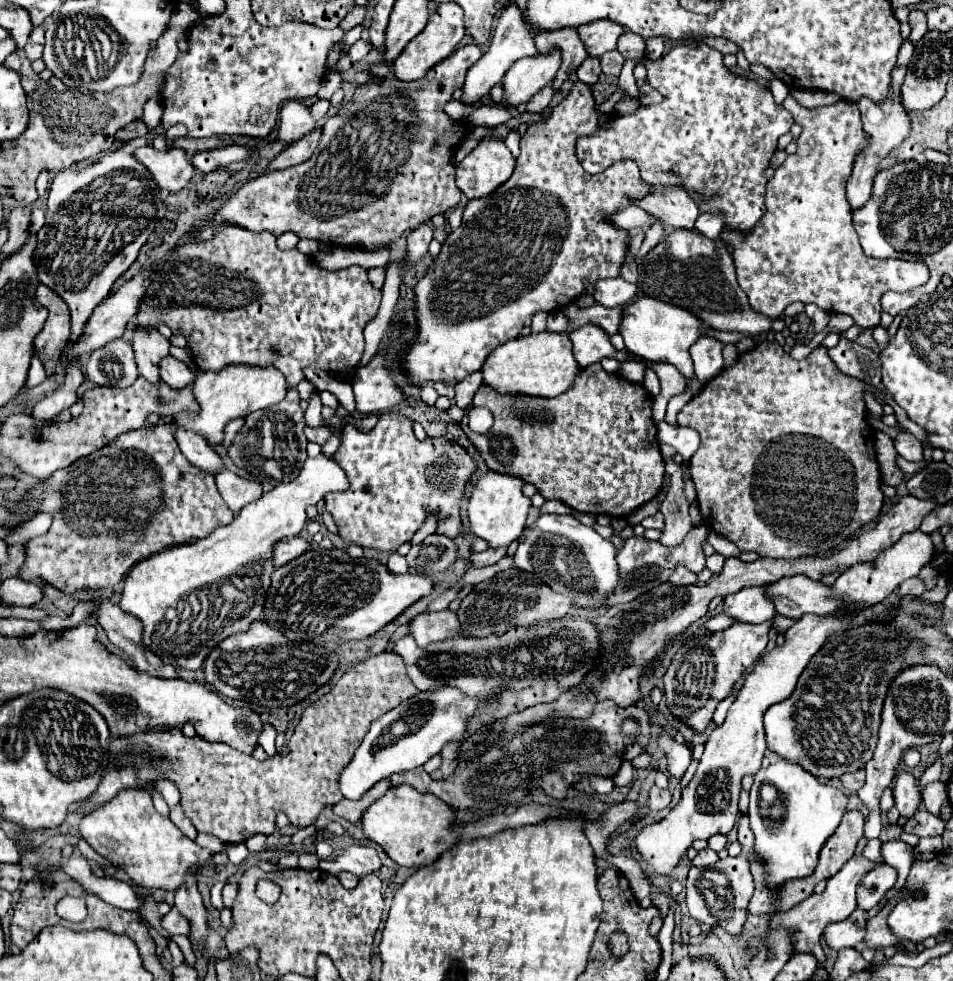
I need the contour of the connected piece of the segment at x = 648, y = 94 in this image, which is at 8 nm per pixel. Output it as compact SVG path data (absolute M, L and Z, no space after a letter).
M647 82L640 88L639 101L641 104L657 104L663 101L663 96Z

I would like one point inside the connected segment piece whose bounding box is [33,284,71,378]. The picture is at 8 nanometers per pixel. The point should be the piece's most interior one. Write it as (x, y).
(51, 340)

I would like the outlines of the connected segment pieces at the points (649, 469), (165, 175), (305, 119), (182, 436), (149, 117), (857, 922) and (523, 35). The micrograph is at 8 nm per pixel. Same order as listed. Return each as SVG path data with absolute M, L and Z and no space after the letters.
M595 363L583 370L579 374L579 378L575 378L573 386L569 392L563 392L555 398L527 398L527 396L501 396L497 394L495 390L491 390L489 386L481 386L479 392L475 394L473 402L471 402L471 408L473 406L487 406L493 416L495 416L495 424L491 428L489 434L477 434L477 432L471 432L469 426L467 426L467 414L465 418L459 422L463 432L467 434L467 438L471 440L471 444L479 450L481 458L485 460L485 464L489 466L489 470L493 472L501 472L501 474L509 474L509 476L517 476L529 484L533 484L537 488L537 492L545 498L545 500L559 500L559 502L565 502L569 508L573 510L579 510L579 512L585 512L585 514L593 514L593 516L601 516L601 514L607 514L607 516L613 516L613 518L625 518L629 516L631 512L635 512L637 508L641 508L645 502L653 500L661 486L663 486L663 478L665 478L665 468L663 468L663 456L659 452L659 442L657 442L657 426L653 422L653 412L651 412L651 404L653 404L653 396L649 394L649 390L643 386L643 384L633 384L629 380L625 380L621 374L609 374L601 368L600 363Z
M143 146L137 148L133 154L137 162L141 162L149 170L157 186L167 188L169 192L183 190L195 174L195 168L189 162L187 154L179 148L173 148L169 152L159 152L153 146Z
M285 102L281 108L281 122L279 122L279 138L285 142L295 142L297 138L313 132L315 118L309 114L309 106L303 102Z
M177 430L175 438L177 438L177 444L179 444L183 456L191 464L195 464L201 470L207 470L211 474L215 474L217 470L223 468L221 458L211 450L211 446L205 442L205 438L201 438L201 434L193 434L191 430Z
M153 98L149 104L145 104L141 120L149 132L153 132L161 124L161 114L163 114L163 104L159 98Z
M857 908L847 920L827 926L823 938L825 938L827 946L833 950L851 948L865 938L865 924L867 924L867 912Z
M509 6L507 10L503 10L503 14L501 14L501 18L497 22L497 28L495 28L495 34L493 34L493 40L491 40L489 50L469 68L467 78L465 78L465 84L463 84L461 102L465 106L479 104L481 98L487 96L491 92L491 88L501 82L501 78L505 76L505 72L511 68L513 62L517 62L521 58L527 58L527 56L537 56L537 54L538 51L535 48L533 36L527 30L525 20L523 20L523 12L517 6Z

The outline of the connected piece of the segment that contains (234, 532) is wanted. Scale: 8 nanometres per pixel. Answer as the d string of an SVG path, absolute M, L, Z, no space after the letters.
M323 454L317 458L307 458L305 468L293 482L285 486L279 484L271 492L265 492L257 502L245 506L229 526L217 528L203 540L161 550L159 554L139 562L125 580L119 608L135 616L143 624L143 646L157 654L163 662L187 670L199 670L205 664L205 658L209 650L213 650L213 646L219 646L225 638L233 634L249 630L251 622L263 618L265 590L269 590L271 574L275 570L275 544L287 536L297 536L305 528L307 506L317 504L327 492L343 492L347 490L347 486L347 476L333 458L325 458Z

